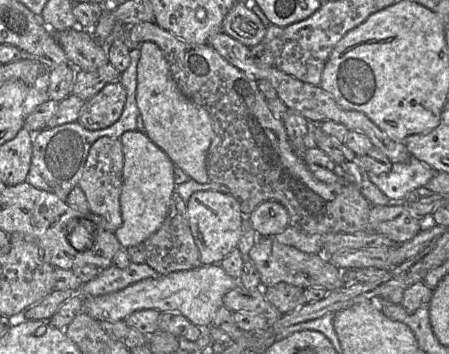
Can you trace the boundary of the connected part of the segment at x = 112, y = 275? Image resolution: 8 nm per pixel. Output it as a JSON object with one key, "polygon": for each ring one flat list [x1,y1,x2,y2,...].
{"polygon":[[131,262,124,269,112,264,108,268,100,270,93,280,84,283,76,294,83,297,101,296,120,291,143,279,158,278,159,276,160,274,146,263,135,264]]}

